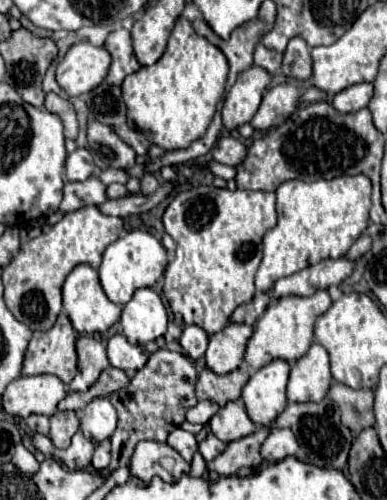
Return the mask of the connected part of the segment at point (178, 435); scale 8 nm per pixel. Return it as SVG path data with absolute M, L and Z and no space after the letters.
M177 428L177 430L173 430L173 432L169 434L167 444L169 444L173 450L177 450L177 452L183 456L185 462L191 462L193 454L197 452L197 440L195 440L195 436L193 436L191 432L181 430L181 428Z

